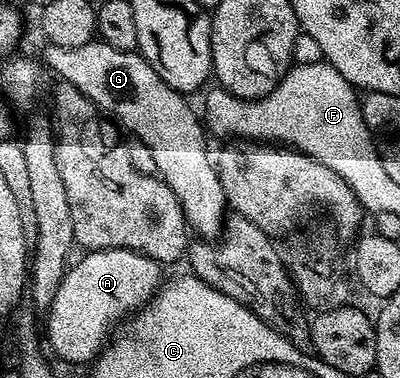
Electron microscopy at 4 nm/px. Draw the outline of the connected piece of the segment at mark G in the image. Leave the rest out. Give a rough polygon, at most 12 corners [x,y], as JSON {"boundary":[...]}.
{"boundary":[[47,44],[42,63],[149,146],[190,231],[229,205],[190,99],[138,51]]}

